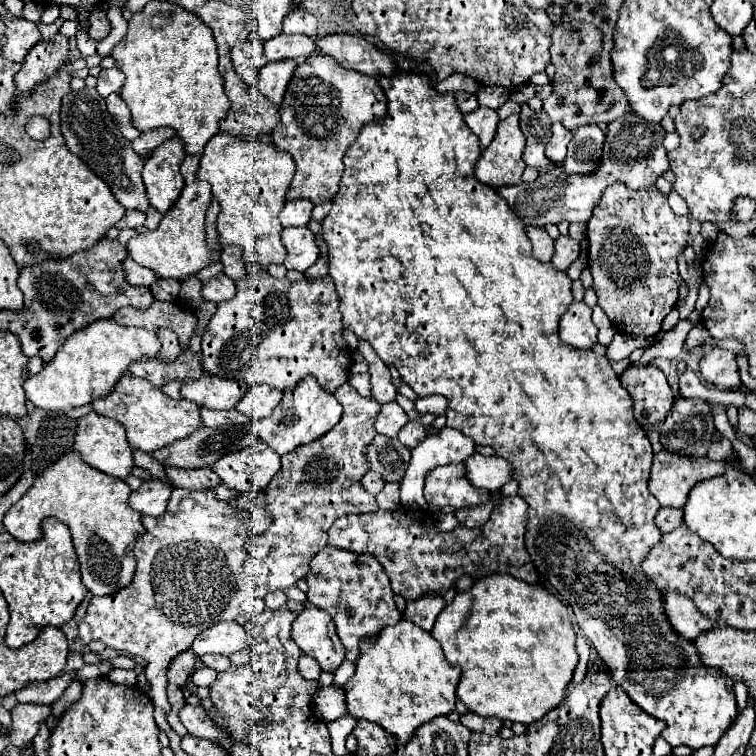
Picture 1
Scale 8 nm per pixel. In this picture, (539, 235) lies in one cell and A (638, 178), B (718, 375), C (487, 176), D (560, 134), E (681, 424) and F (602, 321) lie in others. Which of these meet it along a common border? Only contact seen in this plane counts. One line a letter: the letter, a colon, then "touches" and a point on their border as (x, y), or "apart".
A: touches (535, 225)
B: apart
C: apart
D: apart
E: apart
F: apart

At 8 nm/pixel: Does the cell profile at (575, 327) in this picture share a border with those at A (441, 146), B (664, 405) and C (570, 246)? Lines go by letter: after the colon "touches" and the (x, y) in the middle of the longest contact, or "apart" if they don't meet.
A: touches (561, 339)
B: apart
C: apart

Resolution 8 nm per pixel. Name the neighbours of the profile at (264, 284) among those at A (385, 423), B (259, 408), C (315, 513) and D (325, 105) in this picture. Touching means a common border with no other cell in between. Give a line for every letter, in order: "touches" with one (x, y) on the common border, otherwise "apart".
A: apart
B: touches (268, 385)
C: touches (338, 387)
D: apart

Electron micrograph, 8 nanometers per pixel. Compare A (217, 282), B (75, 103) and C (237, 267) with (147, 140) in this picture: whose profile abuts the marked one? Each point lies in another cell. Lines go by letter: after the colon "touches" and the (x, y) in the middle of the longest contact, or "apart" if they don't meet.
A: apart
B: touches (134, 150)
C: apart

